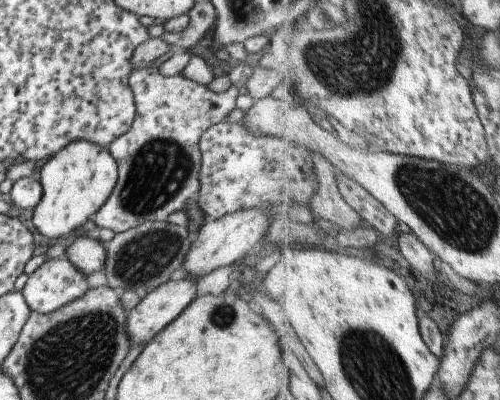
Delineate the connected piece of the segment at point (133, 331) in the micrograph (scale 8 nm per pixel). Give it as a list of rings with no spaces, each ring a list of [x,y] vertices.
[[[192,276],[170,279],[156,286],[142,297],[141,301],[127,313],[127,333],[131,348],[137,343],[148,343],[164,327],[177,319],[182,311],[197,297],[197,281]]]

